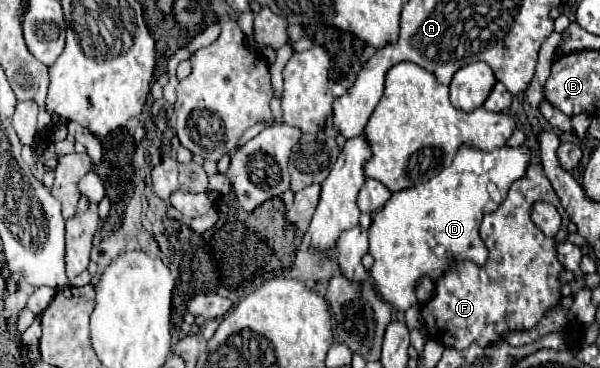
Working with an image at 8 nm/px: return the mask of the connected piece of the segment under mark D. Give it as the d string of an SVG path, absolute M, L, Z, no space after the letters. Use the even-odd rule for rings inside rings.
M462 146L452 166L444 168L438 176L424 184L394 192L384 208L376 212L372 226L368 228L370 254L374 258L370 276L380 298L394 310L406 312L412 304L416 304L416 288L420 278L428 276L436 282L448 272L450 260L470 260L484 266L488 248L478 234L480 222L484 214L494 212L500 206L510 184L524 176L528 162L530 154L526 146L502 146L492 152ZM488 182L496 184L496 198L490 194Z

